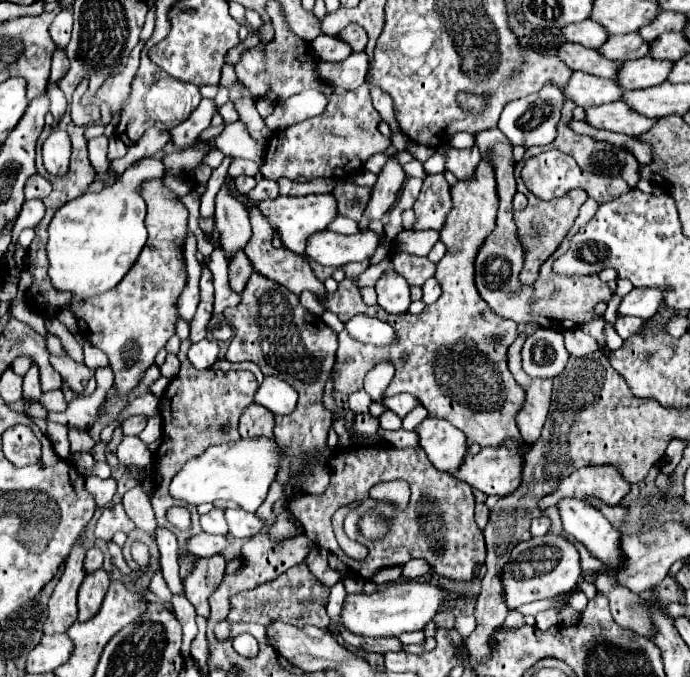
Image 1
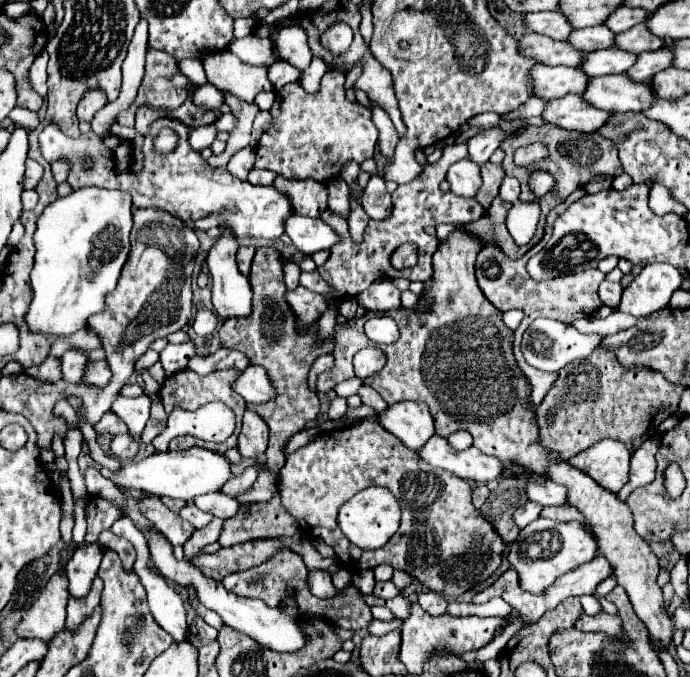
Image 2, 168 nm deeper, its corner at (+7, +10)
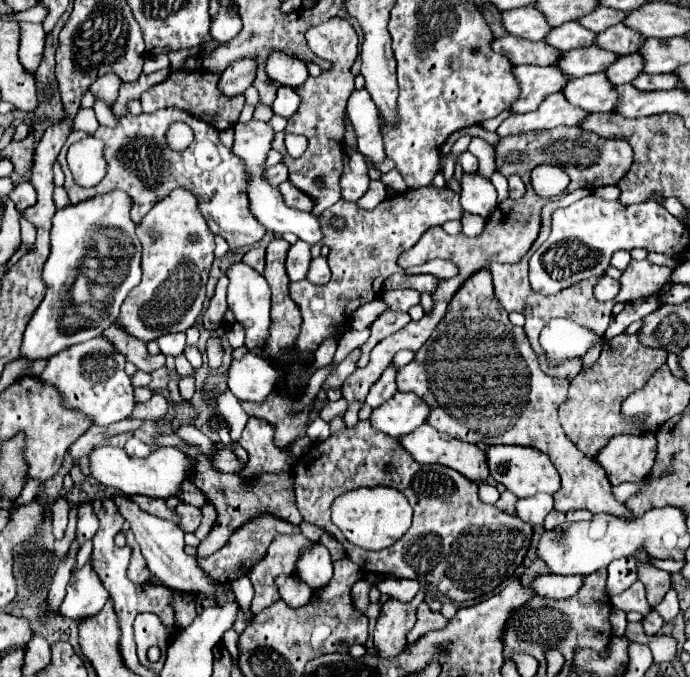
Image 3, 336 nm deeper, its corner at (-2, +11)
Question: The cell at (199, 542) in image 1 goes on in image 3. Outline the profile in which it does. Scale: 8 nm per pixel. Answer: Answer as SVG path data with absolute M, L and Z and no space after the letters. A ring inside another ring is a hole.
M132 497L132 501L138 503L140 509L146 511L146 513L150 513L150 515L156 515L160 519L168 519L168 521L178 523L176 513L166 505L166 501L160 501L158 497Z

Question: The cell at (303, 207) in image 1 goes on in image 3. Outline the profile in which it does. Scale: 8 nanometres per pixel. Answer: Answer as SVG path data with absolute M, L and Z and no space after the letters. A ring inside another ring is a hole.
M158 109L156 113L124 115L124 117L116 117L116 121L118 121L116 127L100 125L96 129L96 137L104 141L104 159L106 159L108 167L106 167L106 177L96 187L90 187L90 189L82 189L74 183L72 173L68 171L68 163L66 163L68 147L74 143L74 139L82 139L84 133L76 131L76 133L68 135L64 147L58 155L58 163L62 165L62 171L66 175L64 189L68 191L72 205L76 205L84 199L92 199L96 195L120 189L120 191L128 193L128 197L134 201L132 209L130 209L130 217L136 225L140 225L142 217L158 201L162 201L172 189L184 187L198 197L202 215L208 221L210 231L214 235L224 237L232 251L240 249L240 247L254 245L264 237L264 233L266 233L264 227L252 217L252 213L248 209L244 163L236 155L232 157L232 151L218 141L218 131L212 129L212 125L208 125L208 123L204 123L204 121L192 117L190 113L184 113L180 109ZM178 121L186 123L194 133L194 141L184 151L172 151L166 145L166 131L170 129L172 123L178 123ZM200 139L212 139L216 143L218 153L220 153L218 165L198 165L196 163L194 147L196 147L196 141L200 141Z

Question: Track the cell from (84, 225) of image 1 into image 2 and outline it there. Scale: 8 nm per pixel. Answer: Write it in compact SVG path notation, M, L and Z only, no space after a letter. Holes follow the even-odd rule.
M79 188L57 198L43 210L35 232L35 266L31 272L33 302L27 312L27 324L39 334L71 336L87 326L87 318L103 310L103 298L117 286L119 272L129 254L129 232L133 228L131 194L105 188Z

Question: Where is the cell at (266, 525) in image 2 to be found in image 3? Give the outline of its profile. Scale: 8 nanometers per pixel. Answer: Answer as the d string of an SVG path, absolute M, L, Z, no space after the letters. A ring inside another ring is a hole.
M168 433L168 435L158 435L154 439L154 445L156 447L176 447L180 449L182 453L188 453L188 457L192 457L192 461L198 461L196 463L196 479L192 479L192 483L212 501L212 505L216 507L216 525L212 527L212 533L208 533L206 539L200 541L198 545L198 553L196 557L208 557L212 555L214 551L218 551L220 547L224 547L230 539L230 535L240 527L244 525L244 521L260 515L260 513L272 513L276 517L282 517L284 521L288 523L294 523L294 525L300 525L302 521L302 515L296 507L296 499L294 499L294 475L292 471L284 471L284 473L278 473L278 475L260 475L260 479L256 479L252 485L248 485L248 481L240 479L240 475L236 473L220 473L214 463L212 463L212 455L206 455L202 453L196 445L190 445L186 441L182 441L178 435L174 433Z

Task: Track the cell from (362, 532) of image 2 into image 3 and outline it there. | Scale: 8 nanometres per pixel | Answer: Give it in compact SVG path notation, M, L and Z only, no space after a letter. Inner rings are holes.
M358 487L332 503L332 523L344 533L344 537L368 551L380 551L398 541L412 523L412 507L408 499L394 487Z

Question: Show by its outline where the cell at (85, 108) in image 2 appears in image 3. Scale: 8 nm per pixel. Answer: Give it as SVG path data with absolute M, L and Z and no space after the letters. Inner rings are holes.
M106 73L104 77L98 77L92 85L90 91L94 93L94 97L104 99L106 103L112 103L118 97L118 87L120 87L120 77L116 77L114 73Z

